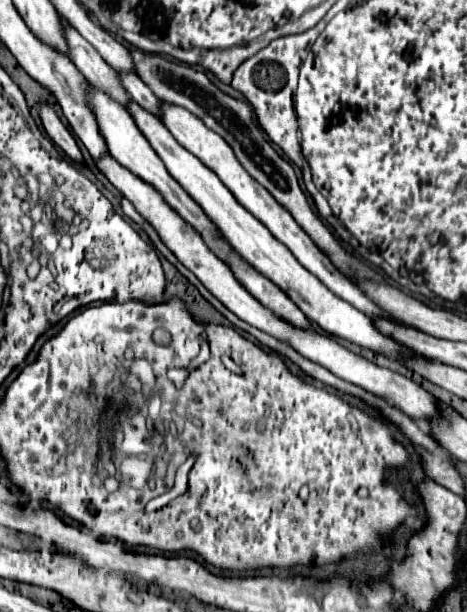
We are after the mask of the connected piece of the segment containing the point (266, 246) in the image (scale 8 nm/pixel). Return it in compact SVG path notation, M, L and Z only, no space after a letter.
M133 101L129 103L129 113L133 115L137 127L141 129L141 133L147 137L147 141L151 143L151 147L155 149L155 153L161 157L161 161L165 163L167 171L171 173L171 177L187 191L191 193L191 197L203 207L203 211L207 213L207 217L219 227L219 231L223 233L223 237L231 243L231 247L247 261L251 263L259 273L263 273L267 279L271 279L279 289L283 289L291 299L295 299L295 305L301 307L301 311L307 315L307 319L315 321L321 329L339 335L351 343L357 343L361 347L367 347L375 353L381 353L385 357L397 359L399 353L401 355L415 355L411 349L395 343L391 337L385 337L383 333L379 333L373 325L373 321L363 315L361 311L357 311L355 307L351 307L347 301L339 299L335 293L331 293L315 275L311 275L295 257L293 253L279 243L269 229L257 221L245 207L241 207L237 203L237 199L231 195L231 191L227 191L227 187L223 187L221 179L213 173L207 171L207 167L203 167L203 163L199 163L199 159L195 159L185 147L181 147L173 135L169 133L169 129L155 119L151 113L143 111L143 107L135 105Z

